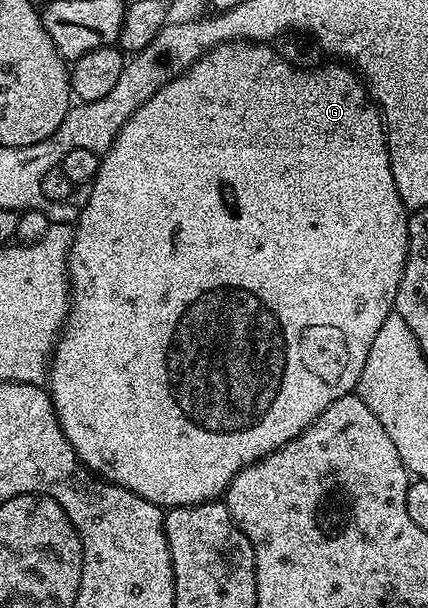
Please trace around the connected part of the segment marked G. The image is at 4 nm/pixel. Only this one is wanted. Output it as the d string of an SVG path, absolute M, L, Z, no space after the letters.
M225 42L225 43L224 43L224 44L222 44L222 46L217 46L217 47L216 47L216 48L215 48L215 49L213 49L213 50L210 50L210 51L208 51L208 52L207 52L207 53L206 53L206 54L205 54L205 55L203 55L203 56L202 56L202 58L200 58L200 59L199 59L199 61L198 61L198 62L193 62L193 63L192 63L192 64L191 64L191 65L189 65L189 69L187 69L187 70L184 70L184 72L183 72L183 73L182 73L182 74L180 74L180 75L179 75L179 76L175 76L175 77L174 77L174 78L172 78L172 80L171 80L171 81L169 81L169 82L168 82L168 83L167 83L167 84L163 84L163 88L159 88L159 92L155 92L155 96L151 96L151 100L147 100L147 101L146 101L146 102L145 102L145 103L143 103L143 105L142 105L142 106L140 106L140 107L139 107L139 108L138 108L138 110L136 110L136 111L135 111L135 113L133 113L133 114L132 114L132 116L130 116L130 117L129 117L129 119L128 119L128 120L127 120L127 124L123 124L123 128L122 128L122 129L121 129L121 131L120 131L120 132L119 132L119 136L115 136L115 140L114 140L114 141L113 141L113 143L112 143L112 144L111 144L111 148L110 148L110 149L109 149L109 150L106 150L106 151L105 151L105 153L104 153L104 155L103 155L103 157L102 157L102 158L101 158L101 163L100 163L100 164L99 164L99 168L98 168L98 169L97 169L97 174L96 174L96 175L95 175L95 177L93 177L93 180L92 180L92 183L91 183L91 185L90 185L90 186L89 186L89 187L88 187L88 190L87 190L87 193L89 193L89 199L87 199L87 200L86 200L86 202L85 202L85 207L83 207L83 208L82 208L82 210L81 210L81 215L79 215L79 216L78 216L78 218L77 218L77 222L76 222L76 221L75 221L75 229L74 229L74 231L73 231L73 243L72 243L72 244L70 244L70 246L69 246L69 288L70 288L70 291L71 291L71 301L70 301L70 304L69 304L69 316L68 316L68 318L66 318L66 319L65 319L65 324L64 324L64 327L63 327L63 333L62 333L62 334L61 334L61 335L60 335L60 338L59 338L59 341L58 341L58 343L57 343L57 345L56 345L56 347L55 347L55 349L54 349L54 352L53 352L53 357L52 357L52 359L51 359L51 365L50 365L50 368L49 368L49 373L48 373L48 375L47 375L47 389L48 389L48 391L49 391L49 399L50 399L50 400L51 400L51 401L52 401L52 402L53 402L53 407L54 407L54 408L55 408L55 412L56 412L56 413L57 413L57 419L58 419L58 420L59 420L59 424L60 424L60 425L61 425L61 427L62 427L62 428L63 428L63 432L64 432L64 433L65 433L65 435L66 435L66 436L67 436L67 440L68 440L68 441L69 441L69 442L70 442L70 444L71 444L71 445L73 445L73 450L74 450L74 451L75 451L75 452L76 452L76 454L77 454L77 458L78 458L78 460L79 460L79 461L81 461L81 462L82 462L82 464L83 464L83 465L84 465L84 466L86 466L86 467L87 467L87 469L89 469L89 470L90 470L90 471L91 471L91 472L92 472L92 473L93 473L93 474L94 474L94 475L96 475L96 477L97 477L97 478L98 478L98 479L101 479L101 480L104 480L104 481L107 481L107 482L113 482L113 483L115 483L115 484L116 484L116 486L122 486L122 487L123 487L123 488L127 488L127 489L128 489L128 490L129 490L129 491L130 491L130 492L131 492L131 493L133 493L133 494L134 494L134 495L135 495L135 496L143 496L143 500L147 500L147 501L148 501L148 502L150 502L150 503L151 503L151 504L155 504L155 505L156 505L156 506L159 506L159 507L162 507L162 508L172 508L172 507L174 507L174 506L194 506L194 505L195 505L195 504L199 504L199 503L200 503L200 502L212 502L212 501L214 501L214 500L217 500L217 499L220 499L220 498L221 498L221 497L222 497L222 495L224 495L224 493L225 493L225 490L226 490L226 489L227 489L227 487L229 487L229 485L230 485L230 484L231 484L231 480L232 480L232 479L233 479L233 478L234 478L234 476L235 476L235 475L237 475L237 473L239 473L239 472L240 472L240 471L241 471L241 470L242 470L242 469L243 469L243 468L247 468L247 467L248 467L248 466L250 466L250 465L251 465L251 464L255 464L255 463L256 463L256 462L257 462L257 461L258 461L258 460L260 460L260 458L266 458L266 456L267 456L267 455L268 455L268 454L270 454L270 453L271 453L271 452L275 452L275 451L276 451L276 450L277 450L277 449L279 449L279 448L280 448L280 446L282 446L282 445L283 445L283 444L287 444L287 443L288 443L288 442L290 442L290 441L291 441L291 440L295 440L295 436L299 436L299 435L300 435L300 434L301 434L301 433L303 433L303 431L304 431L304 430L306 430L306 428L307 428L307 427L309 427L309 426L310 426L310 424L312 424L312 422L314 422L314 421L315 421L315 419L316 419L316 418L318 418L318 417L319 417L319 416L320 416L320 415L321 415L321 414L322 414L322 413L323 413L323 412L324 412L324 411L325 411L325 409L326 409L326 408L328 408L328 406L329 406L329 405L330 405L330 404L332 404L332 402L334 402L334 401L335 401L335 400L339 400L339 399L340 399L340 398L342 398L342 397L343 397L343 396L347 396L347 395L348 395L348 394L352 394L352 393L354 393L354 391L356 391L356 388L357 388L357 381L358 381L358 380L359 380L359 376L360 376L360 375L361 375L361 373L362 373L362 372L363 372L363 364L367 364L367 352L371 352L371 340L375 340L375 332L379 332L379 328L383 328L383 320L387 320L387 316L388 316L388 315L389 315L389 314L391 314L391 313L394 313L394 310L395 310L395 307L394 307L394 304L393 304L393 301L394 301L394 300L395 300L395 296L396 296L396 295L397 295L397 289L398 289L398 288L399 288L399 280L400 280L400 279L401 279L401 277L402 277L402 276L403 276L403 268L404 268L404 267L405 267L405 257L406 257L406 256L407 256L407 228L408 228L408 227L409 227L409 214L408 214L408 213L407 213L407 211L406 211L406 209L405 209L405 205L403 205L403 204L402 204L402 203L401 203L401 197L400 197L400 196L399 196L399 192L398 192L398 191L397 191L397 189L396 189L396 188L395 188L395 180L394 180L394 179L393 179L393 177L392 177L392 176L391 176L391 164L390 164L390 163L389 163L389 145L387 145L387 143L386 143L386 142L385 142L385 123L384 123L384 121L383 121L383 119L382 119L382 117L381 117L381 111L380 111L380 109L379 109L379 107L378 107L378 105L377 105L377 103L376 103L376 101L374 101L374 99L372 99L372 98L370 98L370 96L369 96L369 92L368 92L368 90L366 90L366 89L365 89L365 83L364 83L364 81L362 81L362 79L361 79L361 78L360 78L360 77L359 77L359 75L358 75L358 73L357 73L357 71L356 71L356 70L354 70L354 69L352 69L352 68L350 68L350 67L349 67L349 66L348 66L348 65L345 65L345 64L333 64L333 65L337 65L337 66L321 66L321 67L319 67L319 68L318 68L318 70L317 70L317 71L315 71L315 72L314 72L314 74L312 74L312 72L311 72L311 71L312 71L312 69L309 69L309 68L306 68L306 69L297 69L297 68L296 68L296 67L295 67L295 66L293 66L293 65L292 65L292 64L291 64L291 63L289 63L289 62L286 62L286 61L285 61L285 59L284 59L284 58L282 58L282 55L281 55L281 54L280 54L280 53L278 53L278 51L277 51L277 50L276 50L276 52L275 52L275 51L273 51L273 50L272 50L272 49L273 49L273 48L274 48L274 47L273 47L273 46L272 46L272 45L269 45L269 44L262 44L262 43L259 43L259 42Z

